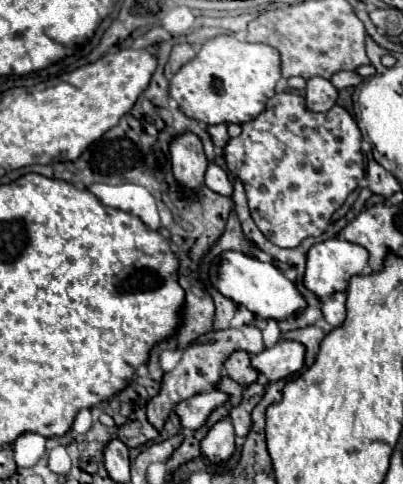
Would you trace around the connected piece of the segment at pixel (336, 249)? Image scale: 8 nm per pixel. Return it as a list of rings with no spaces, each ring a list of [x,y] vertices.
[[[329,238],[319,244],[313,244],[307,254],[307,268],[303,276],[303,284],[311,290],[317,298],[327,298],[333,292],[343,292],[349,286],[351,276],[361,274],[367,266],[367,250],[359,244],[351,244],[341,238]]]

